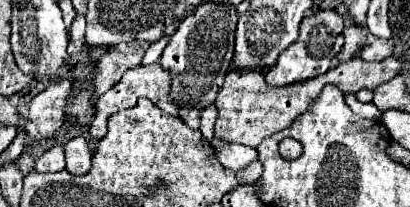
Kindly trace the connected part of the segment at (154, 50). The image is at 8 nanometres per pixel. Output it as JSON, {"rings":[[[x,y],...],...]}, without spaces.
{"rings":[[[169,30],[169,32],[165,32],[165,34],[163,34],[163,38],[161,38],[159,42],[155,42],[155,44],[151,44],[151,46],[149,46],[149,50],[147,50],[145,58],[143,58],[143,64],[153,64],[153,62],[157,62],[157,60],[159,60],[159,56],[161,56],[163,48],[165,48],[165,46],[167,46],[167,42],[169,42],[169,36],[171,36],[171,30]]]}

